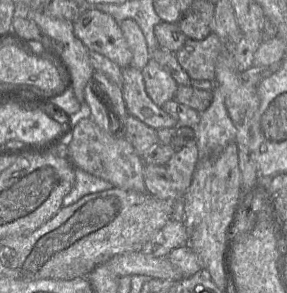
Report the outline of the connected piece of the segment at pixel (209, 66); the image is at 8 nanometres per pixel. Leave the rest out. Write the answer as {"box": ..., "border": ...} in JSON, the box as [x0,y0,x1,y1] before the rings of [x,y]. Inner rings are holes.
{"box":[175,32,222,82],"border":[[[213,32],[200,41],[187,38],[175,55],[191,80],[214,82],[216,60],[222,48],[222,40]]]}

